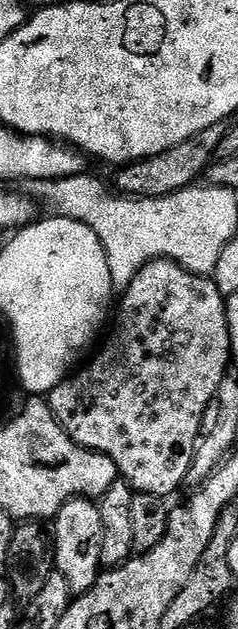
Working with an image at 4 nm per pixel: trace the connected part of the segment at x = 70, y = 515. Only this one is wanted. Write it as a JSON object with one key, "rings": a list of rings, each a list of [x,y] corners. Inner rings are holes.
{"rings":[[[73,497],[57,512],[51,521],[51,560],[55,572],[67,579],[67,587],[75,595],[91,591],[103,572],[103,515],[96,500]],[[53,525],[53,529],[52,529]]]}

